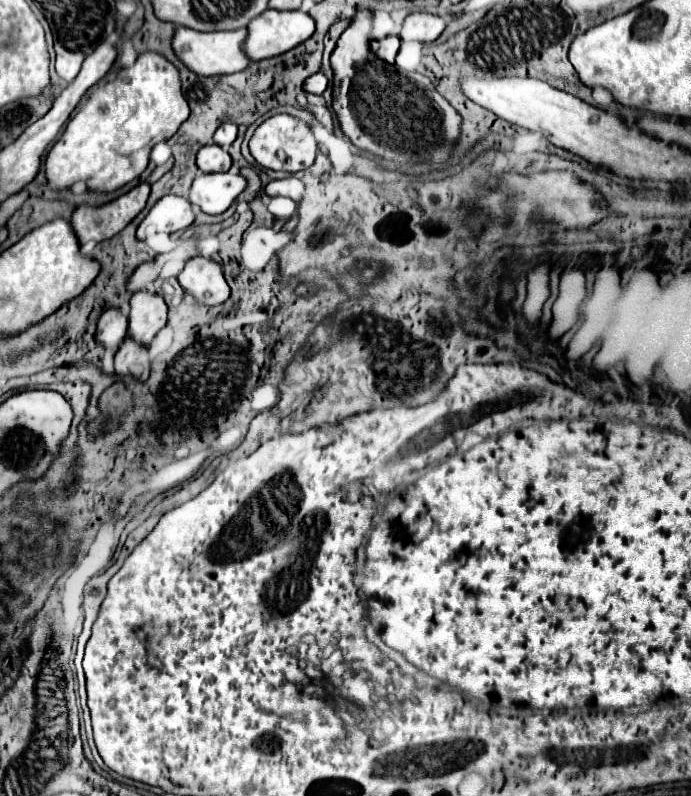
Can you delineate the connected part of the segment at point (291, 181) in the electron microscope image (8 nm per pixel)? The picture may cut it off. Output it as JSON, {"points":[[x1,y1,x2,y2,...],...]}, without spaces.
{"points":[[286,177,286,179,280,179,280,181,270,181,266,187,264,187,264,193,268,197,290,197,294,201,300,201,302,195,304,195,304,183,296,177]]}

